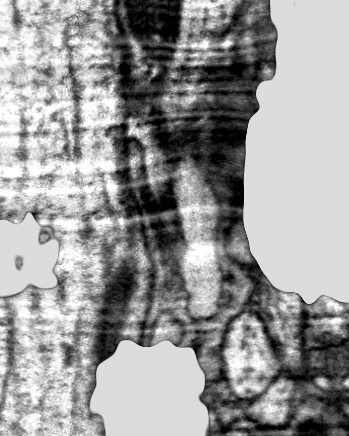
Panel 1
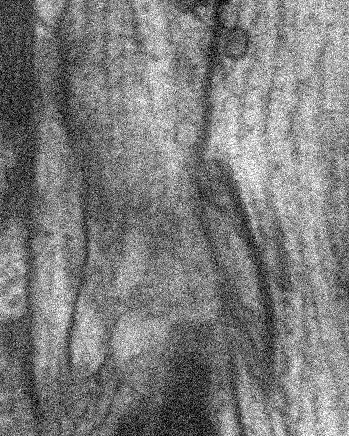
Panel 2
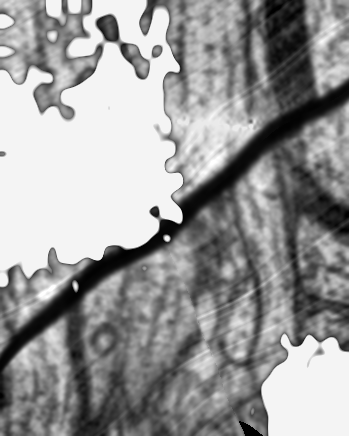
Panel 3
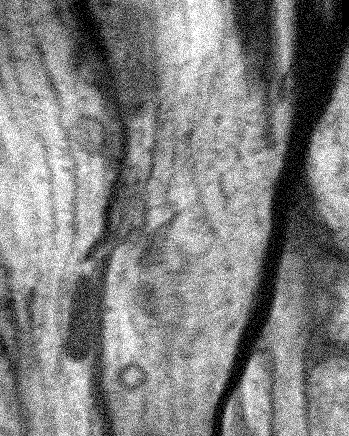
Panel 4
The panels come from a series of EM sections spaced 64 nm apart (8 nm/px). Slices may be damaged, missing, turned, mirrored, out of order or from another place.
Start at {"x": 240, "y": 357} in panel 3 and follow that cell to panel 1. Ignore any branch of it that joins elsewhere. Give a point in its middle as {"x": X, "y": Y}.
{"x": 251, "y": 364}

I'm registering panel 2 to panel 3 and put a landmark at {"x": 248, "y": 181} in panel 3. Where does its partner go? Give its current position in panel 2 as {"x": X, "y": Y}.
{"x": 64, "y": 224}

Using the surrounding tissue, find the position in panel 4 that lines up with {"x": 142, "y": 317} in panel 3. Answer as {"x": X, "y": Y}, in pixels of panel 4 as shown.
{"x": 171, "y": 361}

